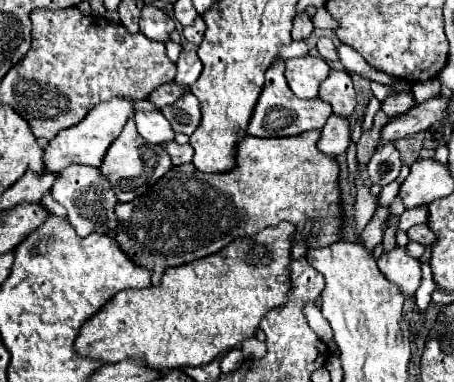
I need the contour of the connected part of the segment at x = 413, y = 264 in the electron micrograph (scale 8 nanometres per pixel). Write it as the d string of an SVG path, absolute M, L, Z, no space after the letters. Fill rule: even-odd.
M395 245L377 259L377 265L391 283L399 285L403 295L415 295L421 283L421 263L407 251L407 247Z

